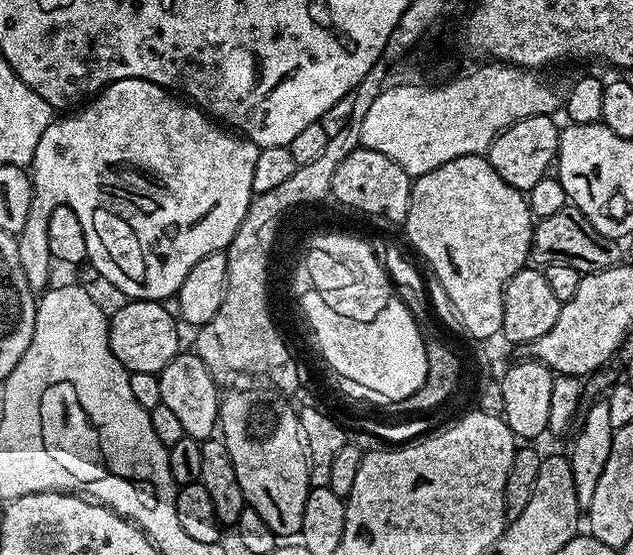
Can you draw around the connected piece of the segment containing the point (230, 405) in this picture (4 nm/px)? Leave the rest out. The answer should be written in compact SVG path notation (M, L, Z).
M239 390L220 401L219 430L233 462L238 485L248 505L255 508L277 538L291 538L302 531L304 506L311 489L308 480L306 449L299 432L298 411L291 408L278 393L263 390Z

